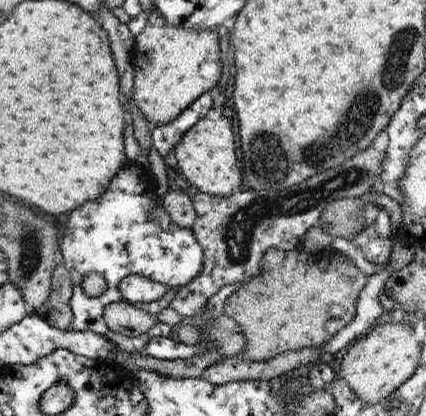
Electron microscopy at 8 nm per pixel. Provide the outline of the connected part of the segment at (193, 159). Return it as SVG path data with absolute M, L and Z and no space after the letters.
M204 117L196 122L186 133L182 134L180 141L175 145L177 167L182 171L181 176L189 181L195 191L204 192L210 196L229 196L241 190L242 174L236 165L236 141L234 141L232 125L226 117L218 121L210 121Z

